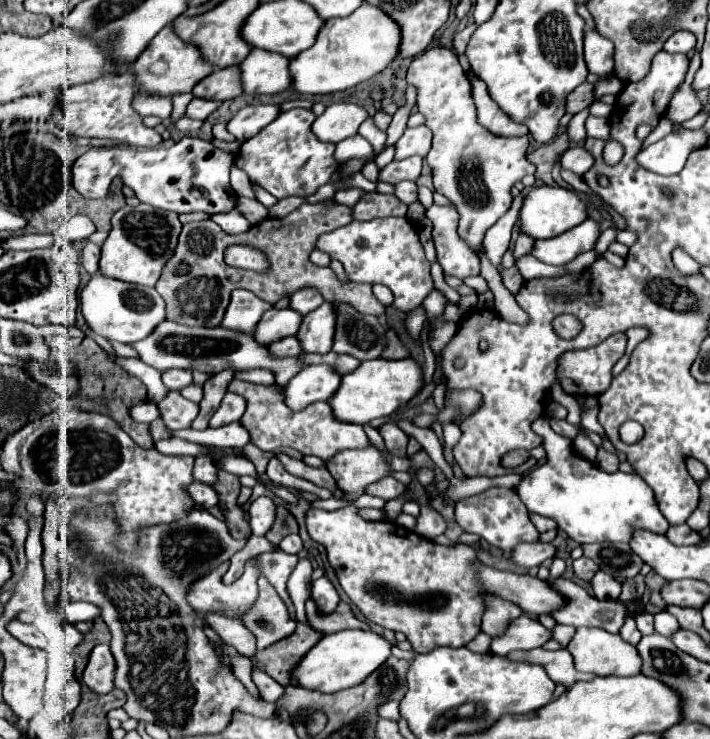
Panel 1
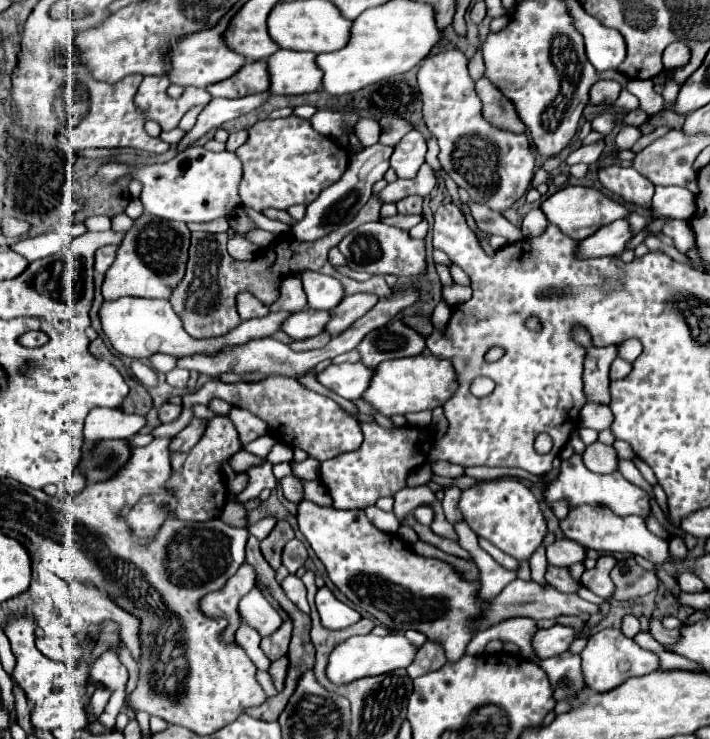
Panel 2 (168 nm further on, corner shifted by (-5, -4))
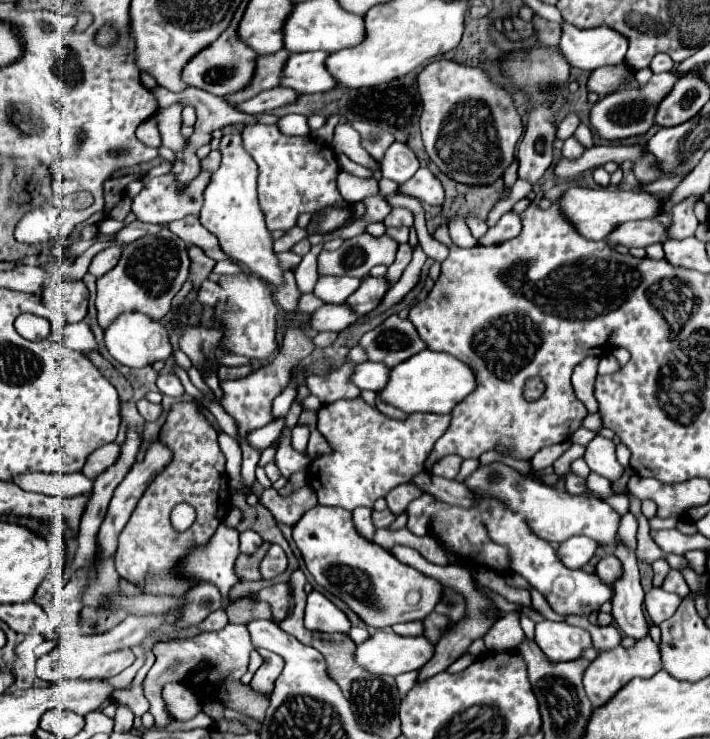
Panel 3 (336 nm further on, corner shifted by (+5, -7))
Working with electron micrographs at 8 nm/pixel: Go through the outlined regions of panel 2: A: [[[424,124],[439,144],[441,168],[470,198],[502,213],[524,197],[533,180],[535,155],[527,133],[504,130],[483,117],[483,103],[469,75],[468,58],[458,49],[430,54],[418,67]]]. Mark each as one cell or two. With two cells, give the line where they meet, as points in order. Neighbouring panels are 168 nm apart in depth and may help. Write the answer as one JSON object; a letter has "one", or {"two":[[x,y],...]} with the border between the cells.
{"A":"one"}

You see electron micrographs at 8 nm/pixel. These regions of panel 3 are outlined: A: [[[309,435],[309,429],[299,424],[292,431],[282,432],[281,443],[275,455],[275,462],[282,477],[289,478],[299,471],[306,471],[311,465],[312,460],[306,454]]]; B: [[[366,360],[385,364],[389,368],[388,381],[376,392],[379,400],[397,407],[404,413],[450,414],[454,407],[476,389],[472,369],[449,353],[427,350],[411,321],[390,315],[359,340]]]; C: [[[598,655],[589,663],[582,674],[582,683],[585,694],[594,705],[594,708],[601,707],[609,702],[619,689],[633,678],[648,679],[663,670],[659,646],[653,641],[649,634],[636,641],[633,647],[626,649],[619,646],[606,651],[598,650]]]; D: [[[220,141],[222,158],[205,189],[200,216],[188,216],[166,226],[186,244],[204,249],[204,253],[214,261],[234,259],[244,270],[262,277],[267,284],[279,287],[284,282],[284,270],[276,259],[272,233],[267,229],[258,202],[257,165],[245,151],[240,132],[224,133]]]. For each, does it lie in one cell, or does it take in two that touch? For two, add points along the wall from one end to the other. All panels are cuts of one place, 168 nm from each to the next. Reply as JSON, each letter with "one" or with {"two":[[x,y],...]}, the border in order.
{"A":{"two":[[291,431],[290,445],[298,452],[305,452]]},"B":{"two":[[425,347],[423,350],[412,354],[389,368]]},"C":"one","D":{"two":[[198,217],[198,220],[216,237],[220,247],[232,258]]}}

